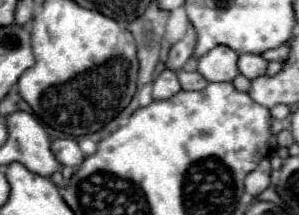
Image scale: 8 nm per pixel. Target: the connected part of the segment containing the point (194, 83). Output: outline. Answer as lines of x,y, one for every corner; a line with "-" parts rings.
179,70
177,78
181,82
183,90
203,90
207,86
207,80
199,74
199,72
191,72
191,70

